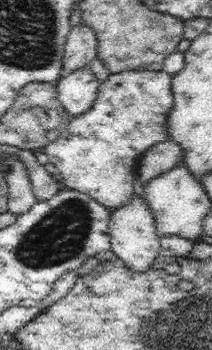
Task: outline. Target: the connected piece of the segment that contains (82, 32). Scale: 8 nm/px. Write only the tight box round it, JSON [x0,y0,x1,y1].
[62,23,98,74]

